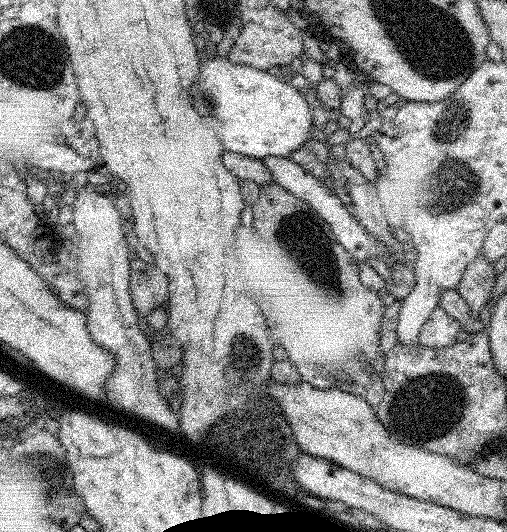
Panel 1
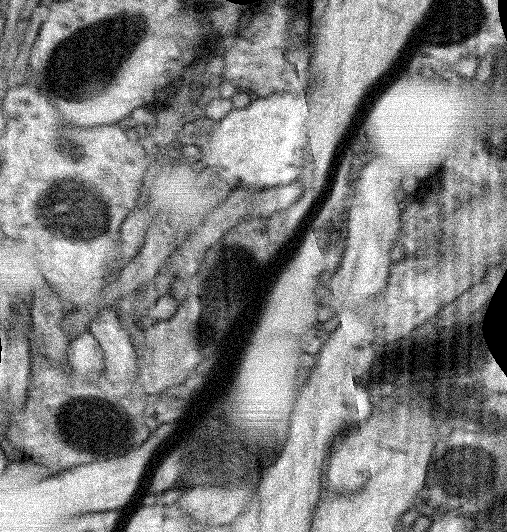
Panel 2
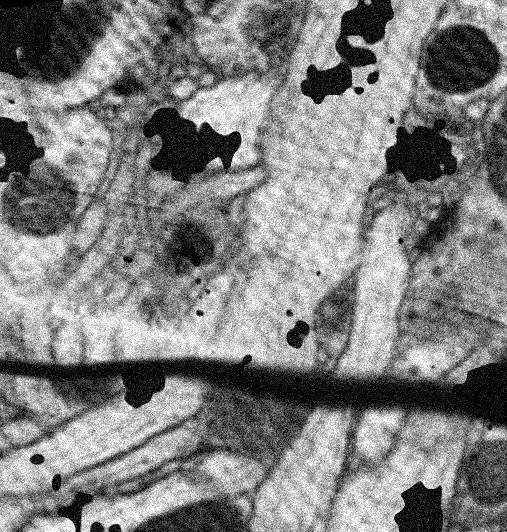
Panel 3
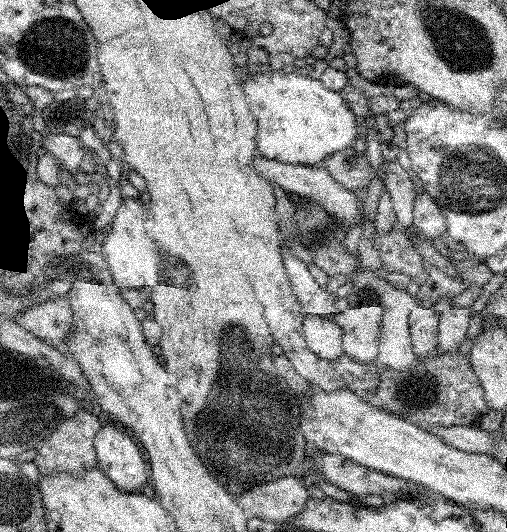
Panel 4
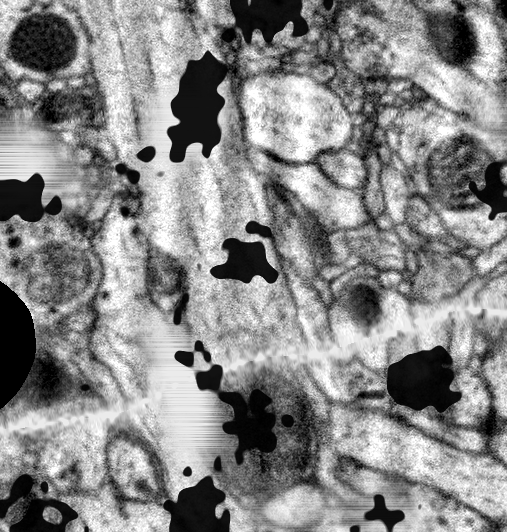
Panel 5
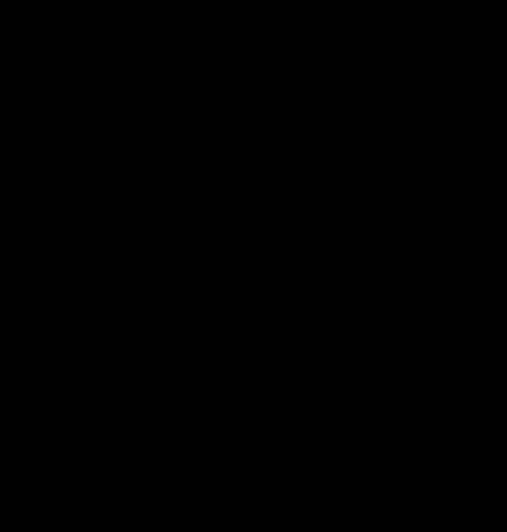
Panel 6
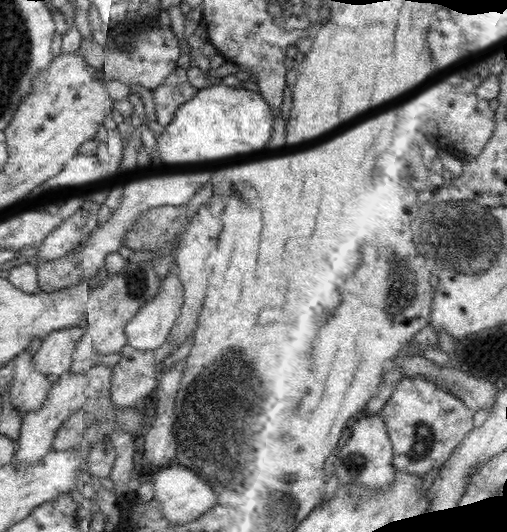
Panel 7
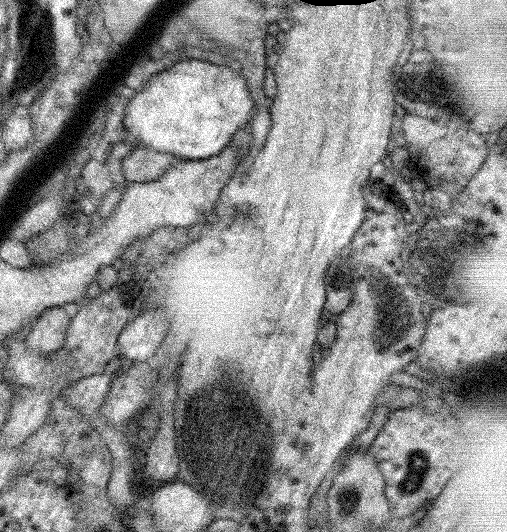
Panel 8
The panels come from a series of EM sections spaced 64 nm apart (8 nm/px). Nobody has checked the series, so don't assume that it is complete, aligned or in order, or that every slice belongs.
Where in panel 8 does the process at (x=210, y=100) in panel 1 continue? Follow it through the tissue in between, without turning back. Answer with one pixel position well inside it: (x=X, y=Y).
(x=189, y=114)

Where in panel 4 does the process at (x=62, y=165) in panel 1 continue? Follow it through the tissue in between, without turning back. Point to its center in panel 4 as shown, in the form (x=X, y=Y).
(x=69, y=150)

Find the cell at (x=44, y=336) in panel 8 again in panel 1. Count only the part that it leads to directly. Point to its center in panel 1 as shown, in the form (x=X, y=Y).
(x=440, y=331)

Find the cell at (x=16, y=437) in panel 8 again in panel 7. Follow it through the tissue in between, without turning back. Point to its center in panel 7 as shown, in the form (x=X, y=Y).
(x=37, y=430)

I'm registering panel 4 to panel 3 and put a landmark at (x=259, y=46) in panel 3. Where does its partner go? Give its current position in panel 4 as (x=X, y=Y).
(x=257, y=41)

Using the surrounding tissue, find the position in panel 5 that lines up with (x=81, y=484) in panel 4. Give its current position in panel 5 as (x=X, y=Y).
(x=91, y=489)

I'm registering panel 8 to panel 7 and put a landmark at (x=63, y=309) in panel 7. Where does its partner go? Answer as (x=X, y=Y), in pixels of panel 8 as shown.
(x=56, y=285)

